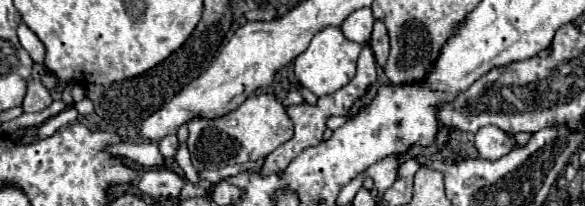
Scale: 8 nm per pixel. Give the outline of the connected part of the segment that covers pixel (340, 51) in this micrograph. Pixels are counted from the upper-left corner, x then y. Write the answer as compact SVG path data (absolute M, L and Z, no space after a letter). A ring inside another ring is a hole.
M328 26L322 32L318 32L312 38L310 46L294 60L294 74L296 74L298 82L304 88L308 88L312 94L316 94L318 98L332 94L332 92L344 88L356 74L356 58L360 54L360 48L362 48L360 44L346 40L338 26Z

